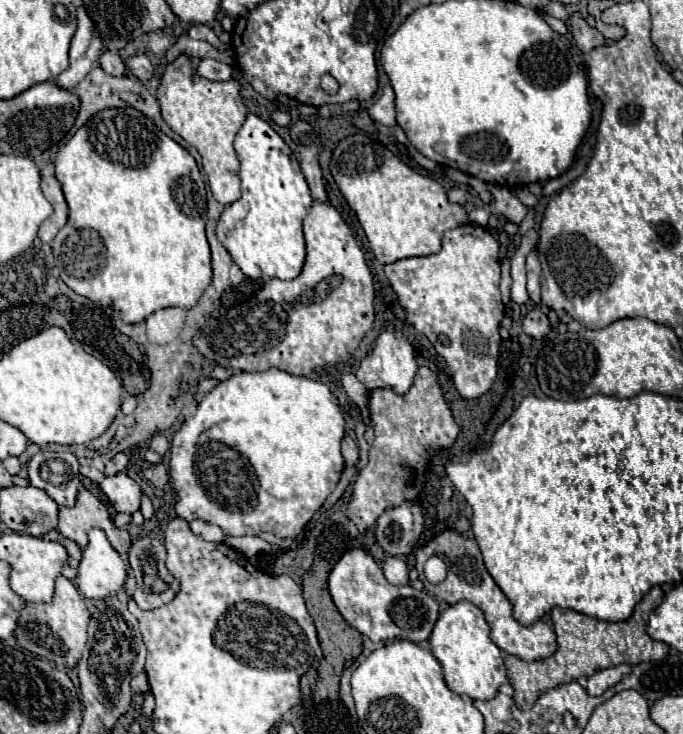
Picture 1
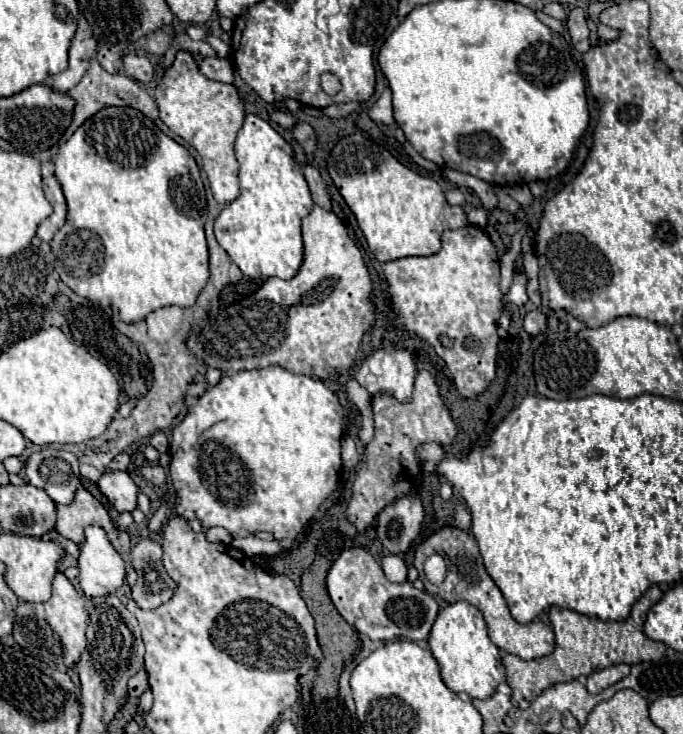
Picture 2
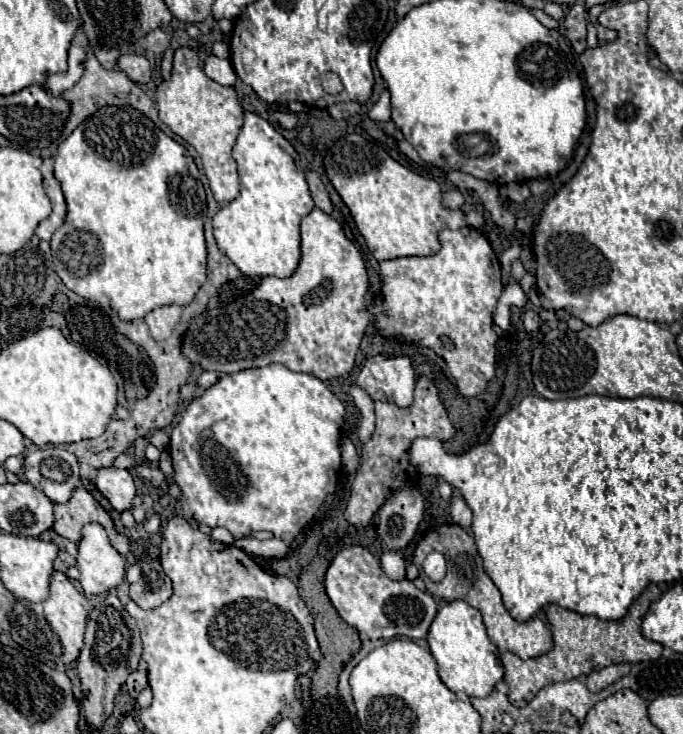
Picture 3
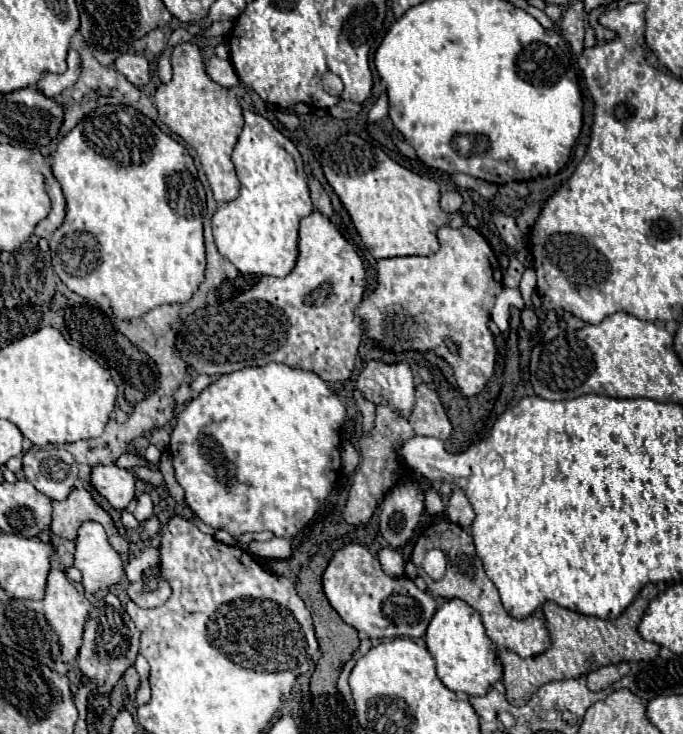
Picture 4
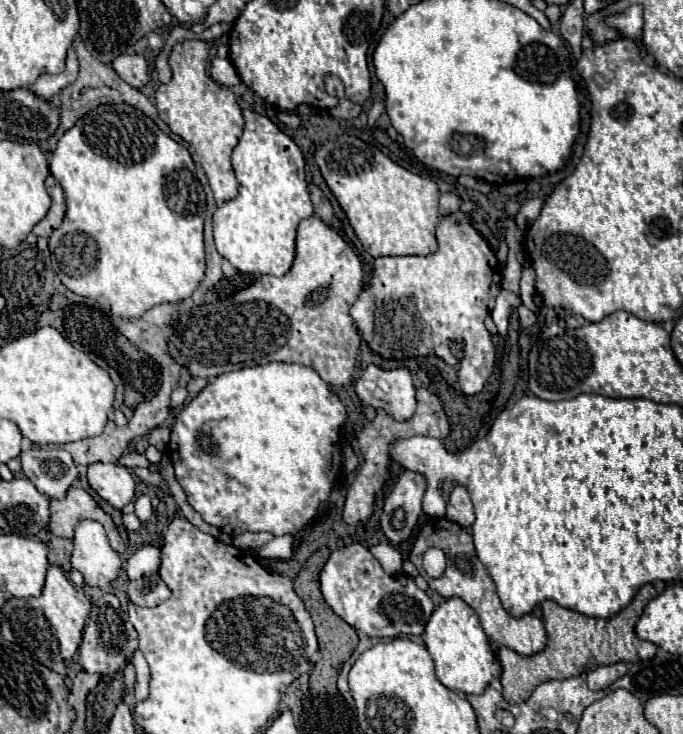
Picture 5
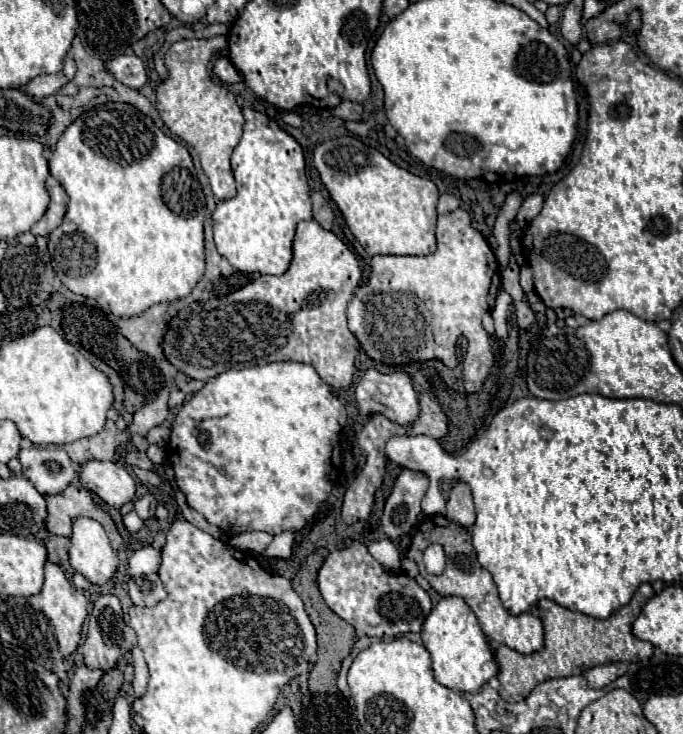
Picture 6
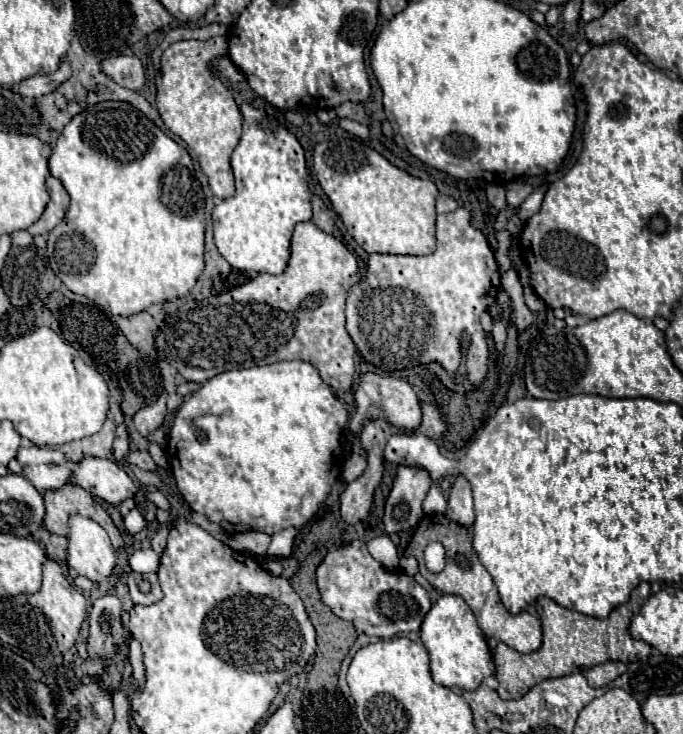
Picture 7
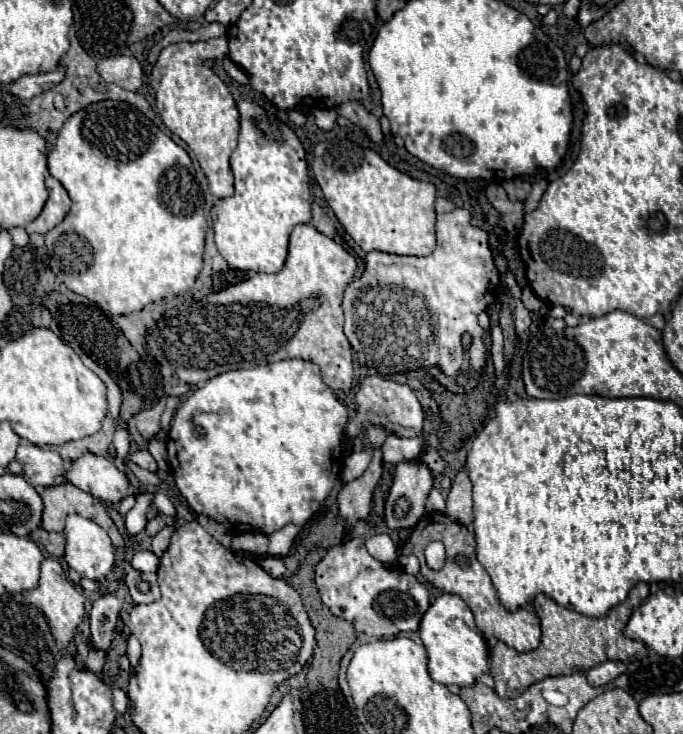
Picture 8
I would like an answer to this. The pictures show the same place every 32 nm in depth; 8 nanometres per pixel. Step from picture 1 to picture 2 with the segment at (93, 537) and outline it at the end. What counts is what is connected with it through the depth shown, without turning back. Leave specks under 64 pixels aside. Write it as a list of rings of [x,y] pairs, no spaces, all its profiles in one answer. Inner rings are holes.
[[[88,526],[84,536],[86,540],[80,544],[78,556],[80,588],[88,598],[106,596],[122,586],[126,578],[126,562],[108,542],[108,536],[100,526]]]

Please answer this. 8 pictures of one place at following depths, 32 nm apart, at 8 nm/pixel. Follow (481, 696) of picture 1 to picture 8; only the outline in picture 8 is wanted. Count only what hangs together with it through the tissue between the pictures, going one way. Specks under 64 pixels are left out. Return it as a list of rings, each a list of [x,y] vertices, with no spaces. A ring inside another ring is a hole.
[[[440,594],[420,620],[418,634],[428,652],[428,672],[436,682],[444,686],[472,686],[482,674],[488,674],[488,644],[482,632],[476,628],[470,608],[460,596]]]

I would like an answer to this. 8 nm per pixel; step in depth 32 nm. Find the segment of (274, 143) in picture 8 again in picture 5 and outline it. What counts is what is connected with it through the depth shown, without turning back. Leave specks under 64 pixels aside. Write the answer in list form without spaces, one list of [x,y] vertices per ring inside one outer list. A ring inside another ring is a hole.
[[[244,110],[244,120],[244,132],[232,152],[232,166],[240,184],[238,196],[216,208],[214,242],[220,256],[244,274],[284,276],[294,260],[298,222],[312,216],[304,156],[298,144],[268,116]]]

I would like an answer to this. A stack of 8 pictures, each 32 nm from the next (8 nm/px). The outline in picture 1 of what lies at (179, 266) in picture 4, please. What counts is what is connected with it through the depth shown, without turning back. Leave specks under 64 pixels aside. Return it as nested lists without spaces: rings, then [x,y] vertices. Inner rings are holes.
[[[108,108],[108,110],[102,110],[100,114],[92,116],[70,138],[70,142],[60,148],[54,164],[56,164],[56,178],[62,184],[64,198],[66,198],[68,208],[70,208],[66,226],[52,240],[52,252],[56,256],[54,264],[56,264],[58,274],[64,280],[64,284],[68,288],[72,288],[76,294],[80,294],[80,296],[84,296],[84,298],[88,298],[92,302],[110,300],[110,306],[120,312],[120,318],[126,324],[142,322],[142,320],[146,320],[148,314],[152,314],[152,312],[156,312],[160,308],[168,308],[168,306],[192,308],[198,302],[198,298],[202,296],[204,288],[208,286],[208,282],[212,278],[210,248],[208,248],[206,234],[204,234],[204,224],[206,224],[206,192],[204,192],[202,174],[200,174],[200,170],[198,170],[196,160],[192,158],[192,154],[186,148],[182,148],[180,144],[176,144],[172,138],[168,138],[160,128],[156,128],[156,124],[150,118],[146,118],[138,110],[134,110],[134,108]]]

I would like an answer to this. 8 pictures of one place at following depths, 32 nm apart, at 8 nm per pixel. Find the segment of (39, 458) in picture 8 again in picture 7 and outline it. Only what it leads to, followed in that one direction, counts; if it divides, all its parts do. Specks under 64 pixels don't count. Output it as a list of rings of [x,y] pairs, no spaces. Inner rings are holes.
[[[20,446],[16,460],[24,468],[24,478],[42,494],[46,490],[58,490],[70,480],[70,462],[60,450],[40,446]]]

